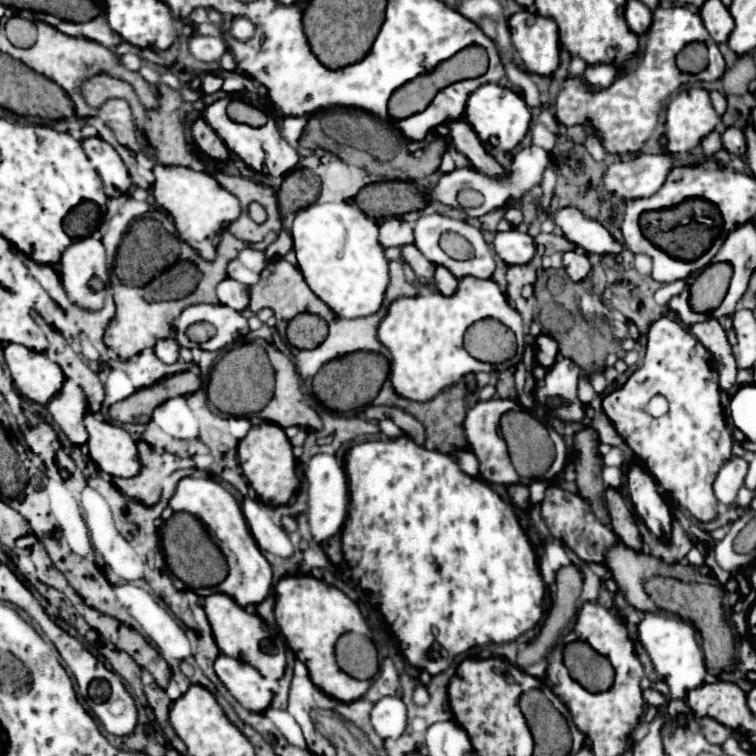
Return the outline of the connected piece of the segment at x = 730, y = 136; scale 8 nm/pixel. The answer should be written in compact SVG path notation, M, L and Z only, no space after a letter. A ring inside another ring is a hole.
M736 126L726 128L726 132L722 134L722 144L724 150L728 150L734 156L744 156L746 154L746 140L744 140L744 132Z

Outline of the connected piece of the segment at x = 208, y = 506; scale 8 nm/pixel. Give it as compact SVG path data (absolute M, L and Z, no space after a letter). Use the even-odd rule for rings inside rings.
M182 478L162 518L168 520L174 512L194 514L206 526L210 538L218 544L218 548L226 556L230 572L228 572L228 578L218 586L220 592L232 596L242 608L250 604L260 604L268 596L272 588L272 566L260 552L256 540L252 538L240 504L224 486L220 486L212 478Z

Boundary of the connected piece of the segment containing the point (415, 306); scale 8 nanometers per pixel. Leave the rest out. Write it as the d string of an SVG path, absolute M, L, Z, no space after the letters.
M466 276L460 280L460 286L452 296L442 296L440 292L432 292L428 296L394 300L390 304L386 318L378 328L378 340L392 354L390 380L394 390L408 400L426 402L432 396L436 396L440 390L456 384L468 372L476 374L476 372L496 370L494 364L480 362L462 348L462 336L466 328L482 318L500 320L514 332L517 351L514 358L506 364L509 364L508 367L519 364L526 346L523 320L514 308L510 308L506 296L502 294L502 290L494 280Z

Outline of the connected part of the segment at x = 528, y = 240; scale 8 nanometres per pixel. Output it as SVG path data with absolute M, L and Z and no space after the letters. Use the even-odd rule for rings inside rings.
M512 228L508 232L498 232L494 238L494 250L508 266L528 264L536 254L532 236L518 228Z

